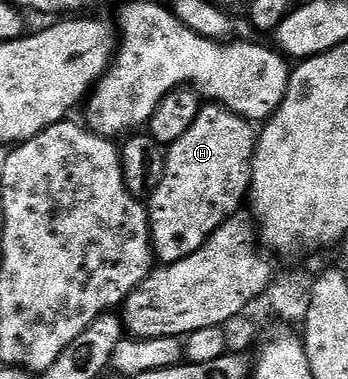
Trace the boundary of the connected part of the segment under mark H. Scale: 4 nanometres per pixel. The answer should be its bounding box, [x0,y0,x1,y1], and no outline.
[148,102,258,265]

